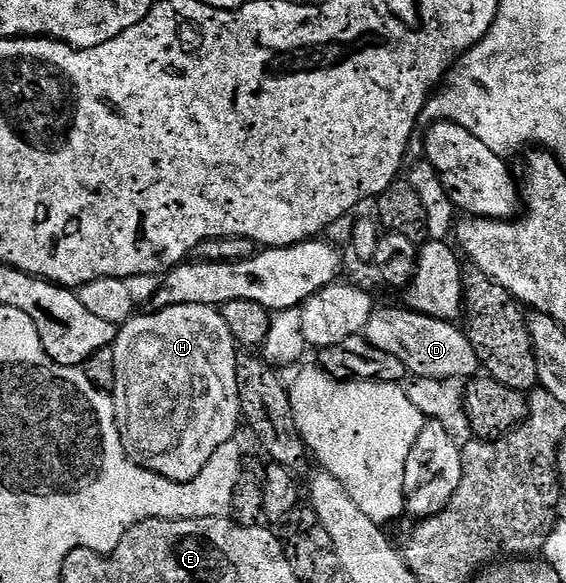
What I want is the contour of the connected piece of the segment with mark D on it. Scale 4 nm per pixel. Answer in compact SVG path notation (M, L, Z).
M405 305L379 306L372 313L364 334L369 343L376 345L376 349L384 349L384 353L392 353L392 357L404 361L411 376L419 379L466 381L479 374L480 364L476 357L476 349L472 349L465 330L461 326L454 326L458 325L444 319L422 315Z

